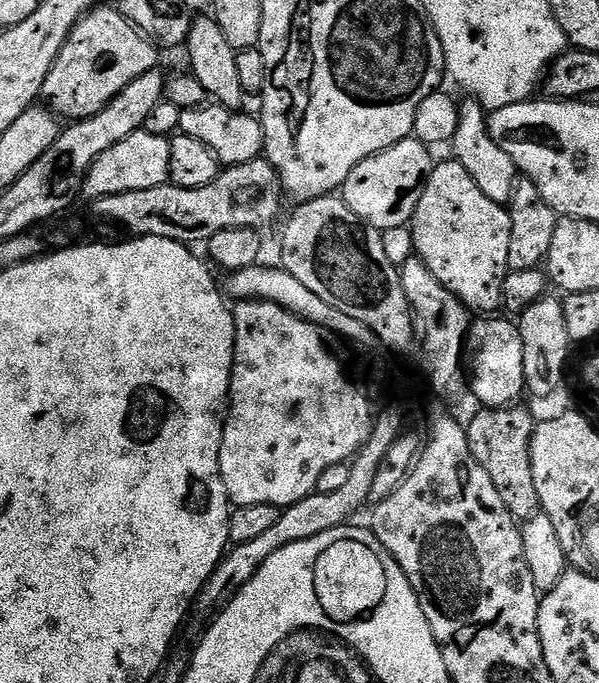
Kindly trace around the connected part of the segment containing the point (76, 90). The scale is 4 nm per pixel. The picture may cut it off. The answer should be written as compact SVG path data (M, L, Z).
M97 6L76 23L76 29L62 46L44 83L43 99L49 100L47 103L57 117L68 122L85 120L101 112L134 78L153 71L157 67L156 55L156 45L126 22L119 7Z

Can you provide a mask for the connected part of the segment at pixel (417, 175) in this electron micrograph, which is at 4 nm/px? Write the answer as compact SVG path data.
M409 138L390 146L377 156L366 158L354 166L354 170L350 170L350 178L346 178L342 189L346 206L354 210L359 220L377 228L381 234L386 230L411 225L412 215L414 210L418 210L422 190L434 167L432 152L433 149L421 140Z

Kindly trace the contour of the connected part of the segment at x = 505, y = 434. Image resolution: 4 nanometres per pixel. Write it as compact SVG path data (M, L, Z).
M488 406L472 421L467 421L468 445L482 470L490 474L502 503L517 522L532 519L540 512L538 489L534 486L532 469L532 436L537 421L521 406Z

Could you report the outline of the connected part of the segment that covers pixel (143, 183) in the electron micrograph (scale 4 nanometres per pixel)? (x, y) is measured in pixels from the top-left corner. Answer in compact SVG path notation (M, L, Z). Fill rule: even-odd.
M146 131L130 134L118 146L110 146L106 154L98 154L94 166L90 166L84 180L83 195L89 201L106 198L110 194L126 194L130 190L150 190L169 183L170 146L169 137L150 134Z

